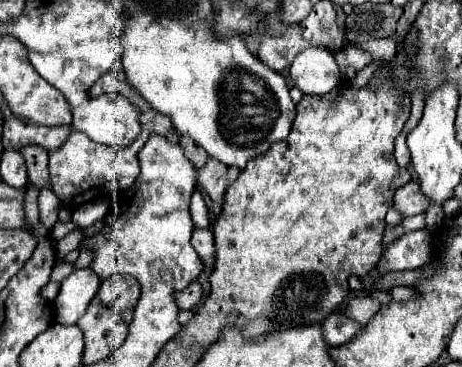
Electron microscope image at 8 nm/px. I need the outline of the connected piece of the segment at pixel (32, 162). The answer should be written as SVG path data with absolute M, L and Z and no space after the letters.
M29 145L20 150L28 168L29 180L38 188L49 188L48 153L41 147Z

